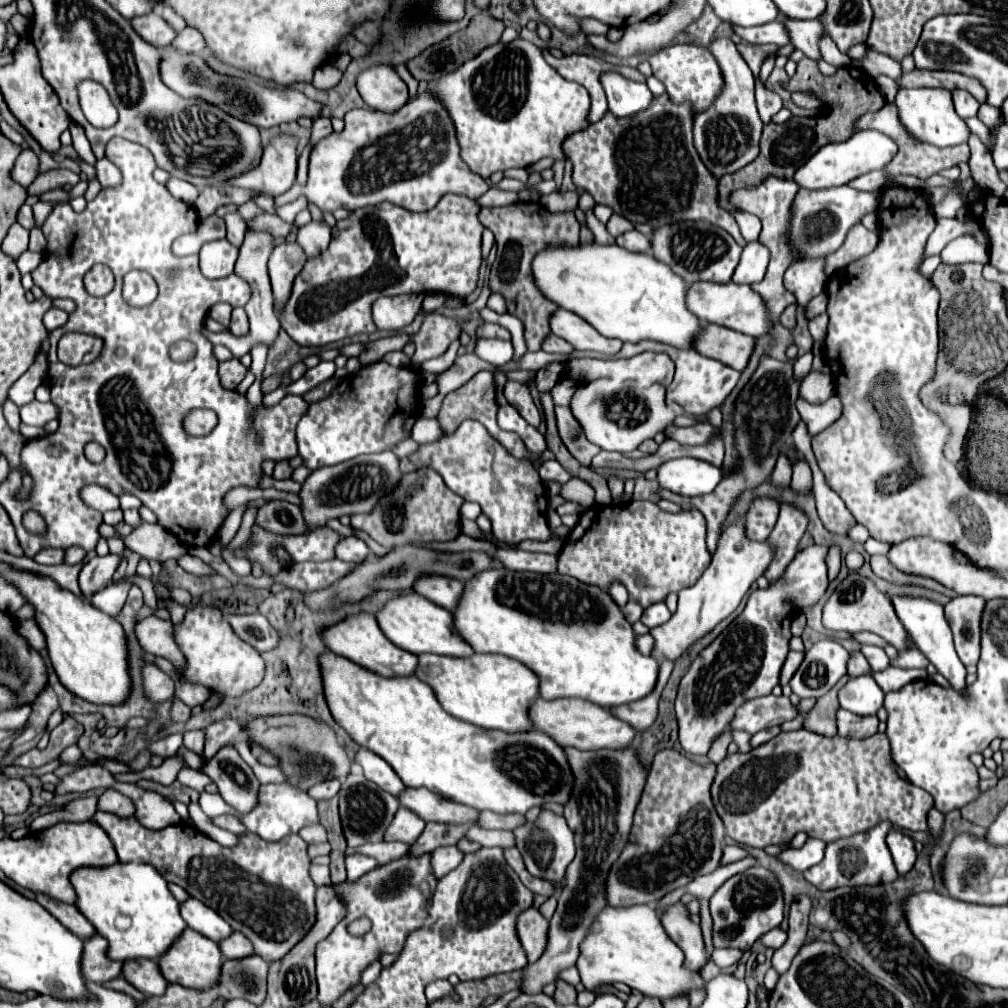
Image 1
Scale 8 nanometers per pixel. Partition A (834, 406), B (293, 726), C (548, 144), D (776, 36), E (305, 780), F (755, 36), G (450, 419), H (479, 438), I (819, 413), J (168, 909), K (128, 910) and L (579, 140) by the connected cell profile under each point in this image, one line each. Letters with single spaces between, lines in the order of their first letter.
A I
B E
C
D F
G
H
J K
L

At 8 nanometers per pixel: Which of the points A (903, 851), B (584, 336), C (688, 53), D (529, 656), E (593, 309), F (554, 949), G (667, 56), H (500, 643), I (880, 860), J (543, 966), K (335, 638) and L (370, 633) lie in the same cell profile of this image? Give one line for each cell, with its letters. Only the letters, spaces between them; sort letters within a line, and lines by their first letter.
A
B
C G
D H
E
F J
I
K L

